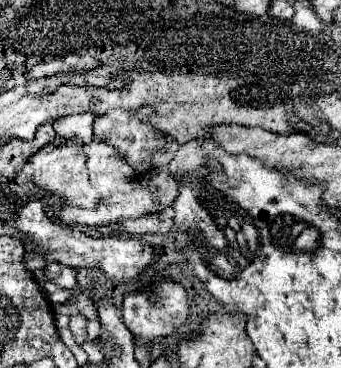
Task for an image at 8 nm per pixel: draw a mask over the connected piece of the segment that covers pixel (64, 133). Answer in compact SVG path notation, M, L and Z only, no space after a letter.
M83 112L83 114L75 114L75 116L65 116L53 122L55 132L65 138L81 138L83 142L91 140L91 120L93 120L93 112Z

